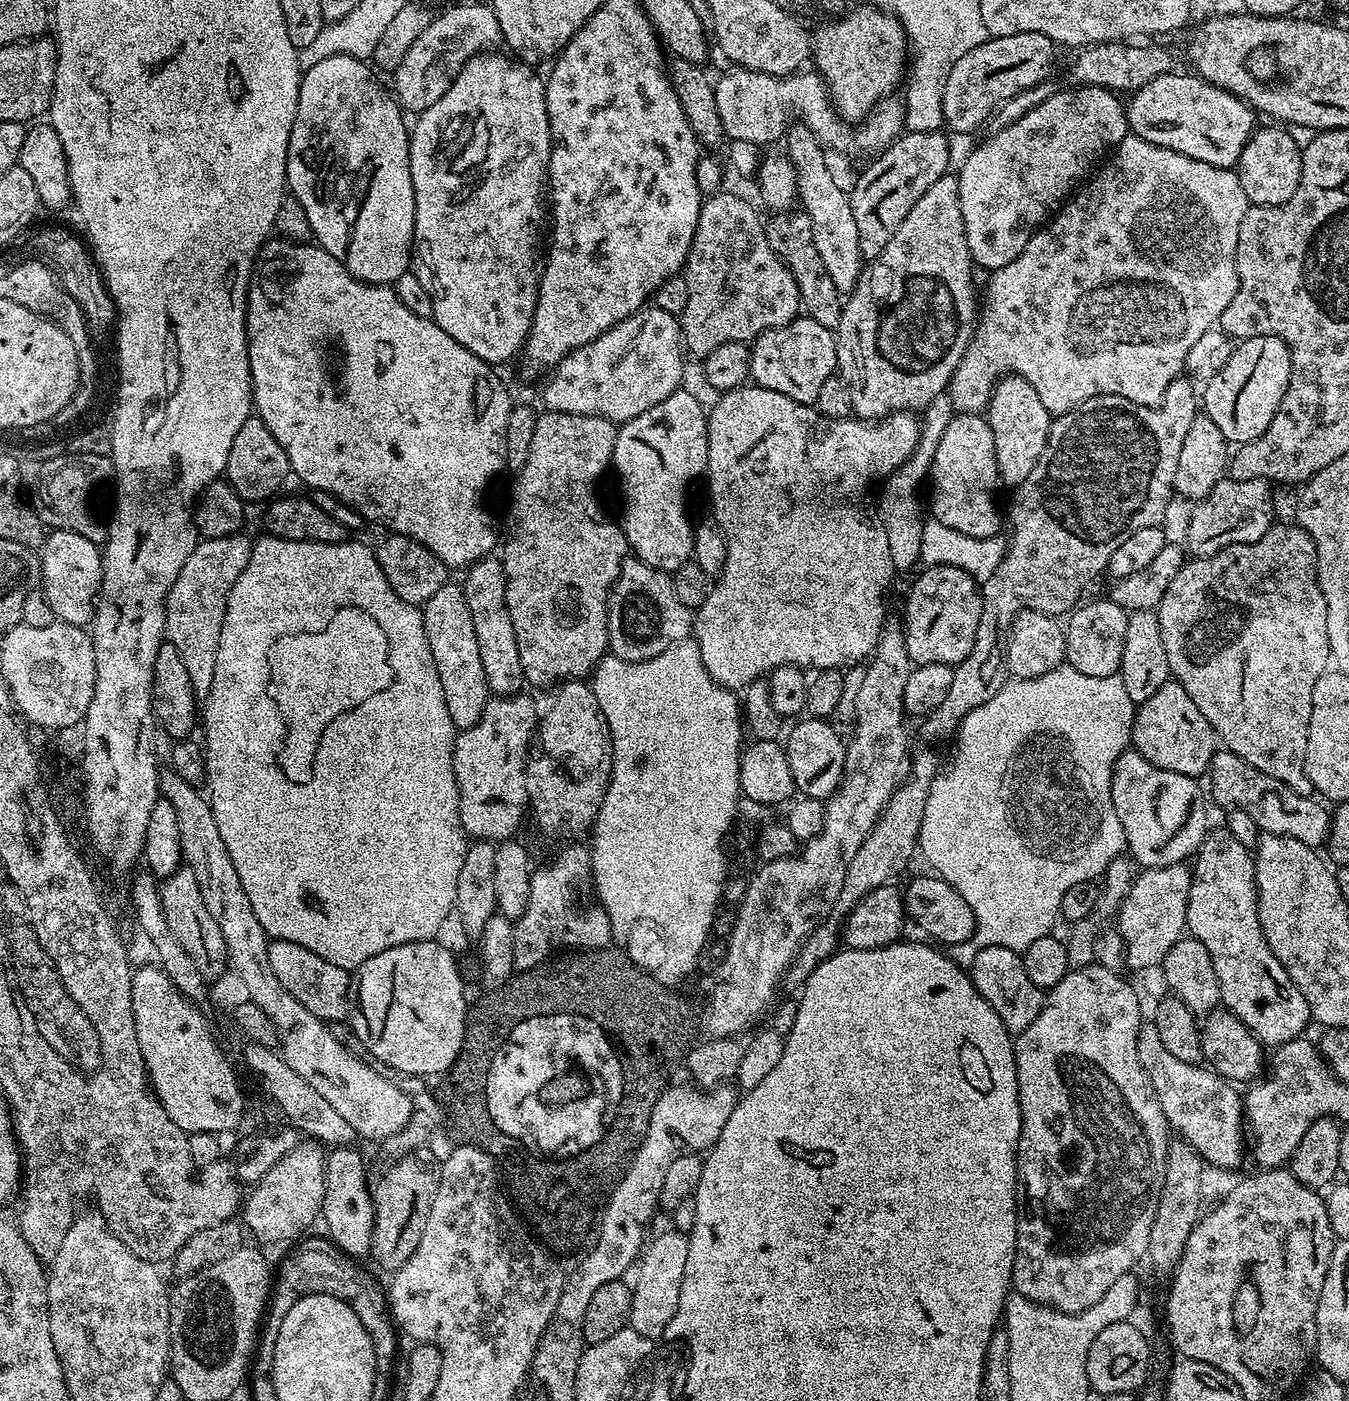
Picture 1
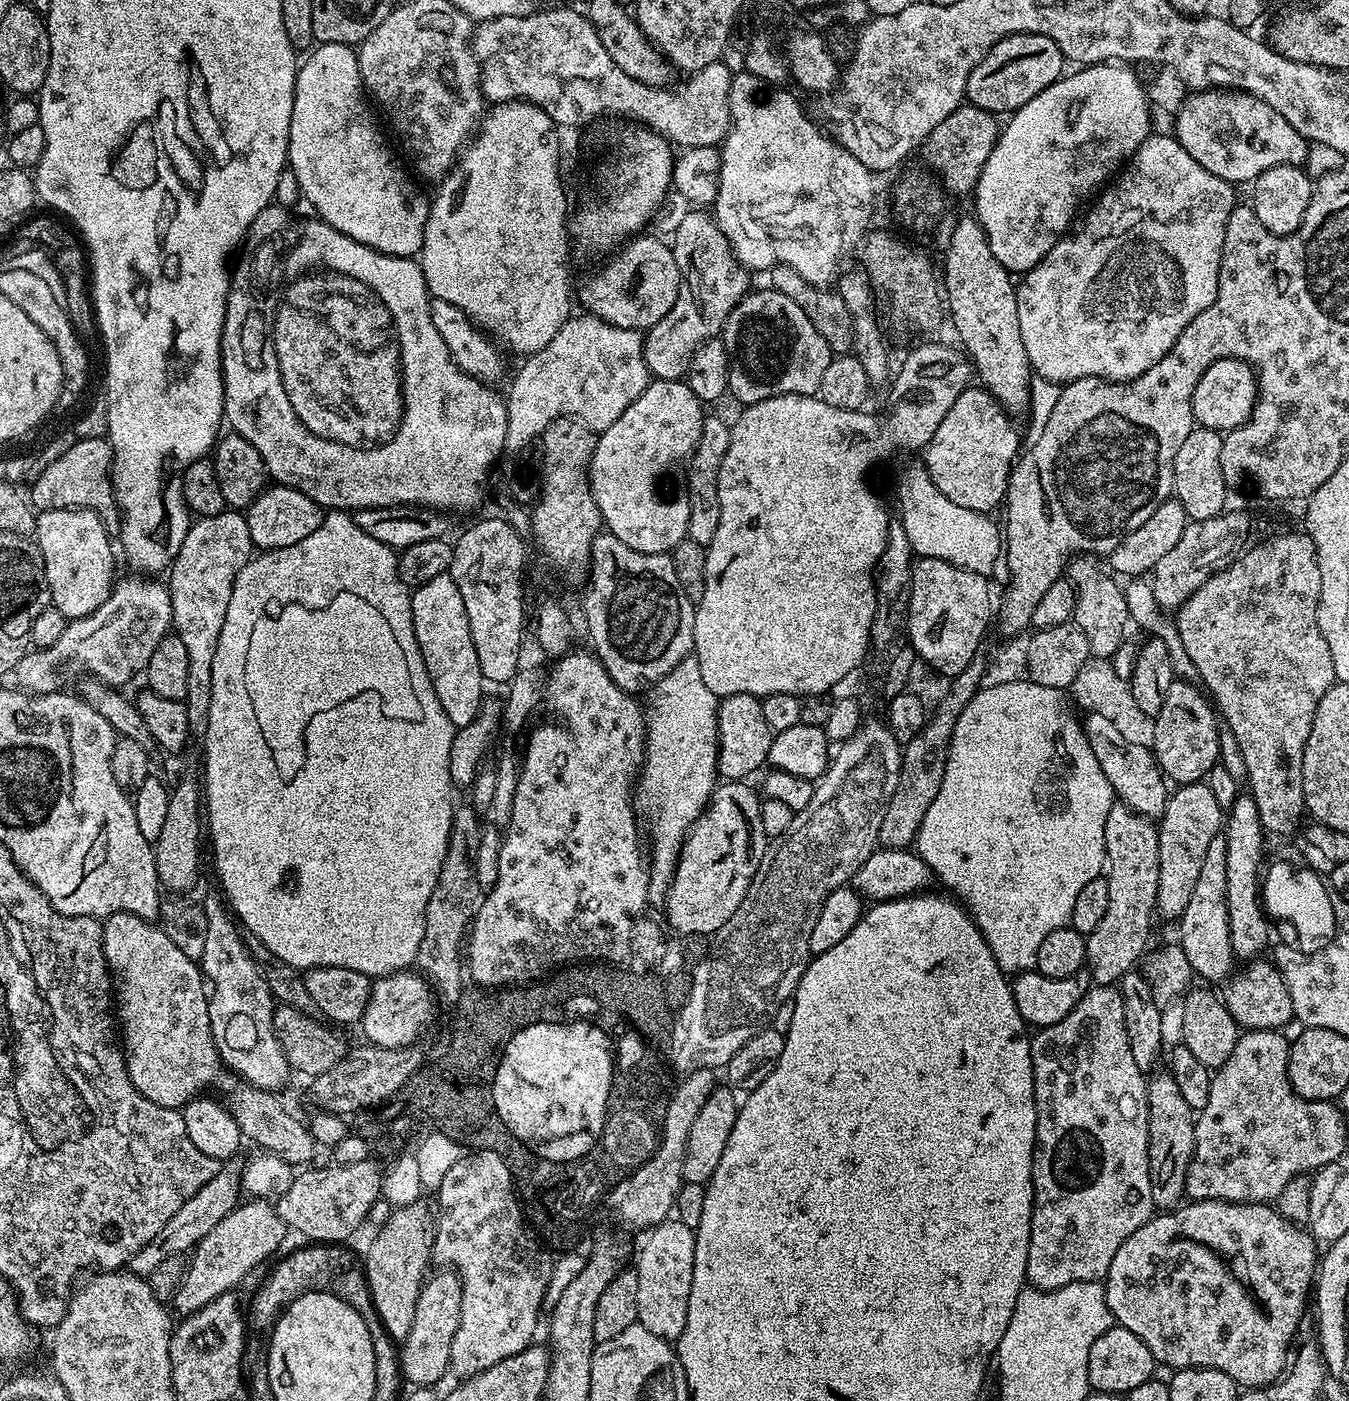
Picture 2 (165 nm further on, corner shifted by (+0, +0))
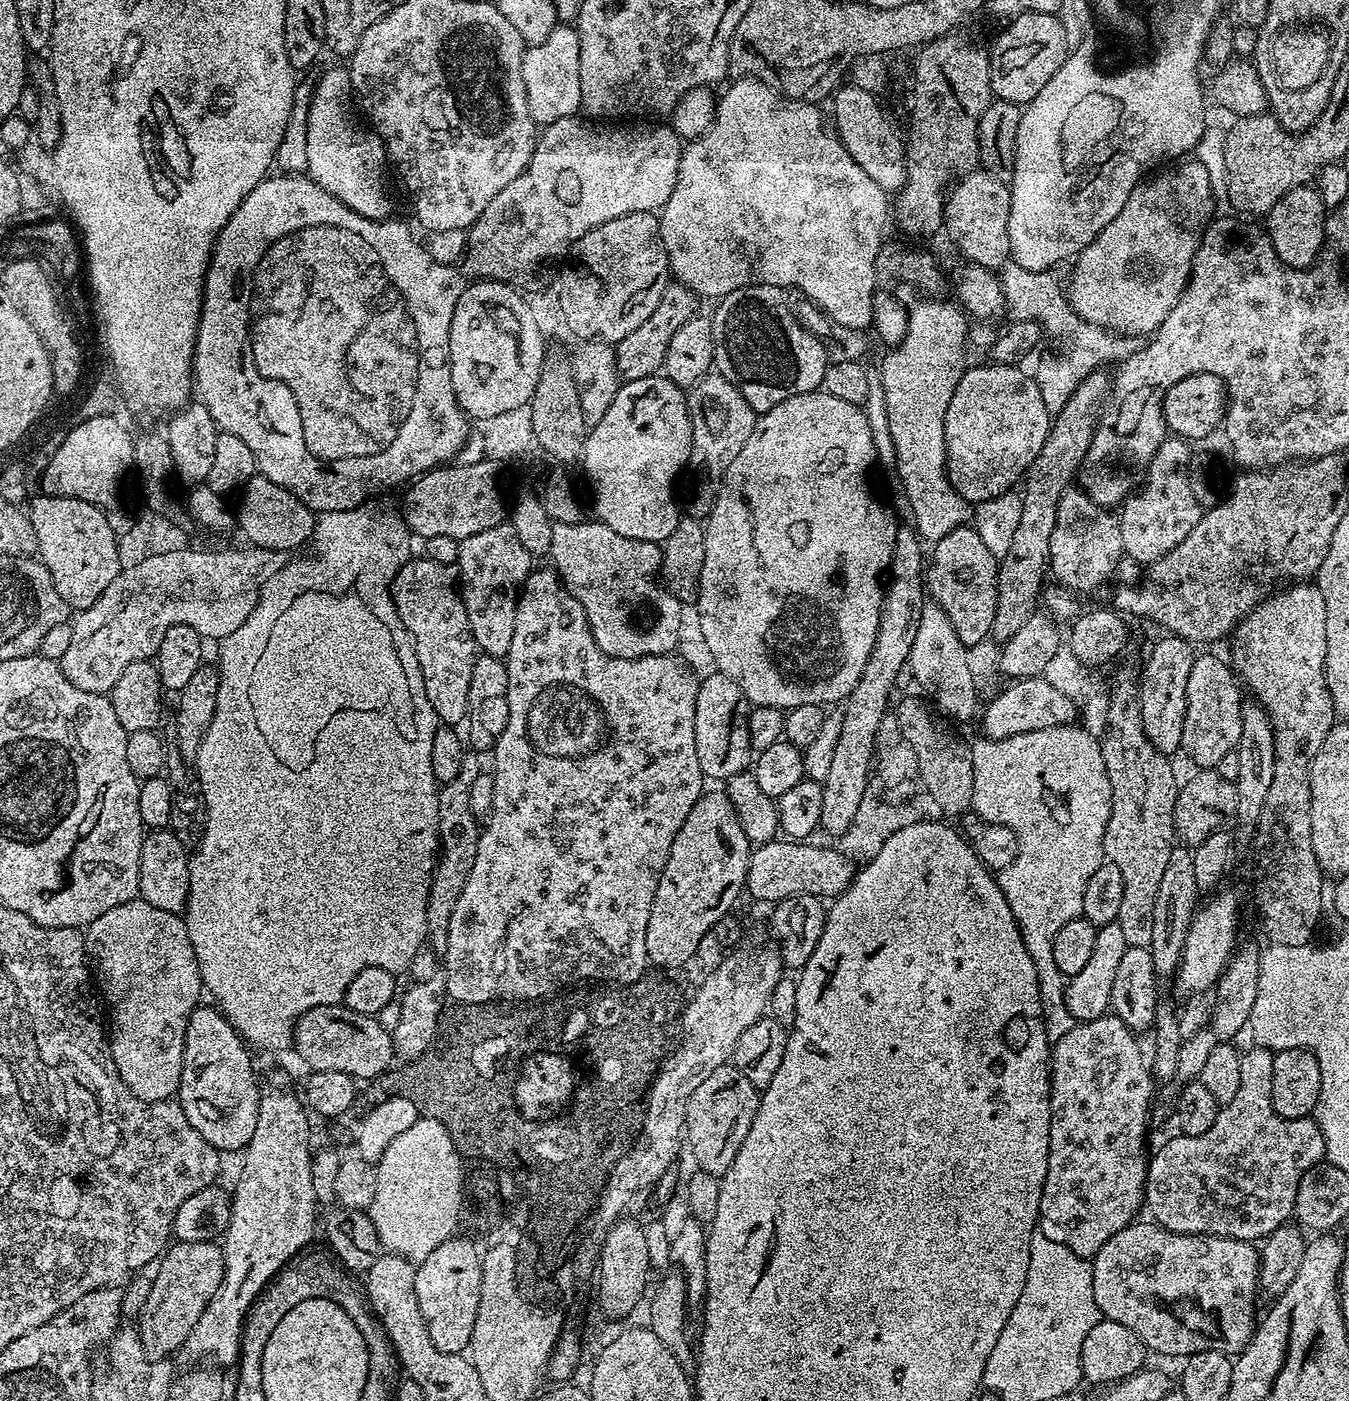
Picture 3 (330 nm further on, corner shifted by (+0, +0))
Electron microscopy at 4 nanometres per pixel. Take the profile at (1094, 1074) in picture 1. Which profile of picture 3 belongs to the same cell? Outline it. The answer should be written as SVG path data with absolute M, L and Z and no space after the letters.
M1105 1014L1078 1022L1061 1040L1055 1041L1050 1048L1050 1075L1052 1078L1052 1097L1050 1098L1050 1146L1048 1147L1048 1169L1046 1170L1046 1182L1040 1199L1040 1219L1038 1231L1046 1234L1046 1238L1054 1238L1054 1242L1062 1242L1070 1250L1074 1250L1076 1256L1091 1258L1095 1256L1118 1230L1128 1227L1137 1219L1136 1211L1141 1210L1144 1201L1144 1180L1148 1177L1149 1157L1144 1156L1144 1135L1148 1132L1148 1103L1152 1100L1152 1084L1154 1077L1146 1063L1146 1056L1140 1053L1136 1045L1137 1037L1127 1028L1117 1016Z

